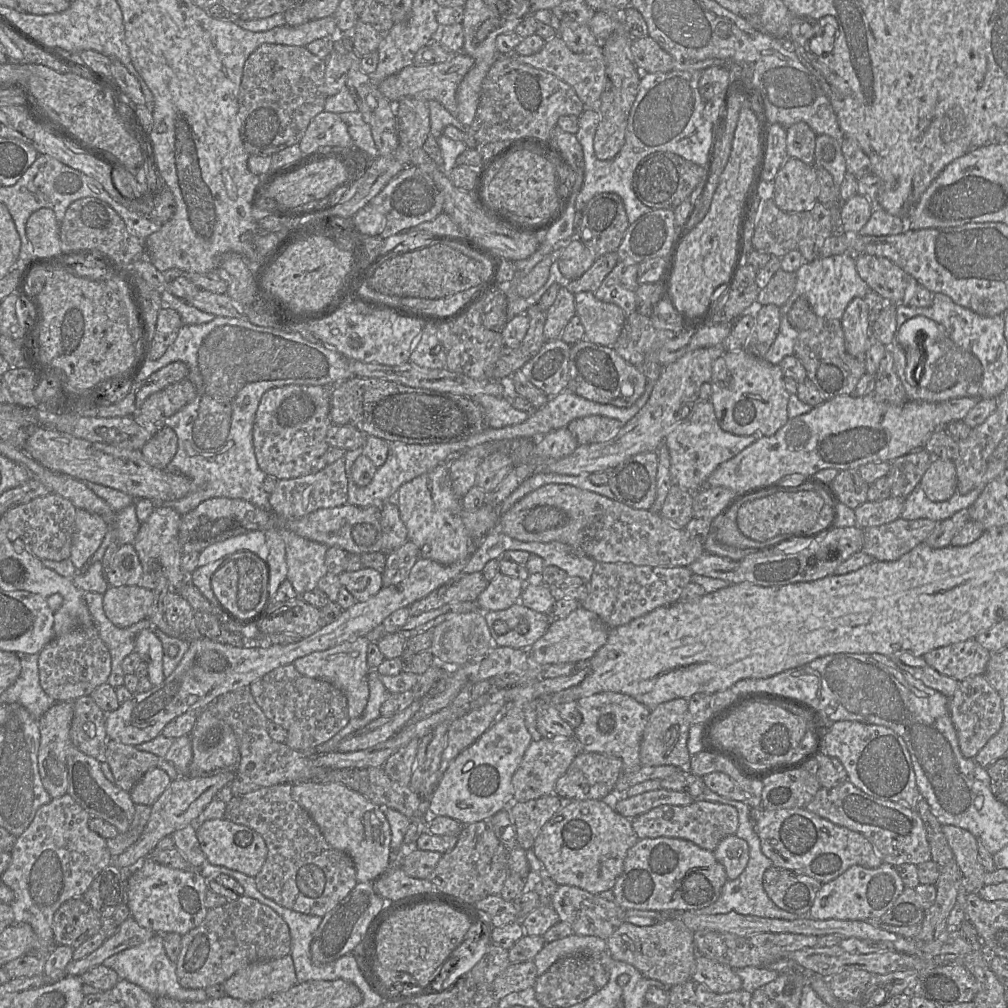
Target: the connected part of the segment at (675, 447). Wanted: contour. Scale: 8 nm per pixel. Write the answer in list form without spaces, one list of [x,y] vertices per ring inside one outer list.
[[[698,401],[692,416],[678,425],[664,439],[670,454],[670,471],[672,484],[697,492],[706,487],[708,477],[722,463],[730,460],[742,450],[755,443],[760,436],[738,436],[724,431],[716,418],[711,401]]]

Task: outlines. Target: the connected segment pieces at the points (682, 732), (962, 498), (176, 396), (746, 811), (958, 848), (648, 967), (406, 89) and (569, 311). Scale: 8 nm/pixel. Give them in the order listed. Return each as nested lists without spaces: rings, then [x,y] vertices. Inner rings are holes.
[[[687,698],[671,699],[651,709],[641,740],[642,766],[674,765],[680,767],[681,771],[689,771],[691,755],[688,752],[687,741],[690,725]]]
[[[918,485],[904,501],[900,517],[905,520],[930,519],[940,522],[950,518],[962,509],[968,509],[979,497],[986,485],[980,485],[969,493],[962,495],[958,492],[942,502],[931,501]]]
[[[184,379],[150,395],[132,417],[138,425],[155,435],[166,426],[166,419],[190,403],[195,396],[194,385]]]
[[[706,785],[704,787],[704,799],[707,801],[711,802],[718,802],[722,804],[727,804],[730,806],[733,806],[737,809],[738,812],[738,828],[735,833],[735,835],[739,838],[744,839],[749,846],[749,860],[747,863],[747,866],[745,870],[740,874],[739,877],[737,877],[734,880],[727,880],[727,882],[723,885],[721,889],[721,893],[719,898],[711,905],[708,907],[698,909],[698,910],[688,910],[688,911],[693,911],[694,914],[701,915],[701,914],[721,914],[721,913],[728,913],[728,912],[736,912],[738,914],[743,914],[743,915],[754,915],[754,916],[759,916],[759,917],[764,917],[764,918],[775,918],[775,919],[784,919],[784,920],[797,920],[802,917],[809,917],[808,915],[798,915],[792,912],[787,912],[781,908],[779,908],[777,905],[773,903],[773,901],[768,897],[766,894],[764,888],[763,888],[763,875],[764,872],[770,868],[773,865],[772,860],[770,860],[766,855],[763,854],[761,850],[761,842],[758,834],[754,830],[754,825],[750,817],[750,809],[751,805],[747,802],[742,802],[742,801],[737,801],[737,800],[732,800],[725,798],[713,791],[711,791]]]
[[[942,825],[942,831],[961,871],[963,889],[967,894],[978,894],[986,874],[980,862],[978,840],[968,830],[957,826]]]
[[[666,918],[646,927],[625,922],[606,943],[613,960],[632,965],[643,976],[662,982],[666,988],[691,980],[695,970],[697,952],[693,932],[680,919]]]
[[[460,51],[443,63],[428,66],[407,66],[398,73],[385,78],[377,85],[377,88],[392,104],[406,97],[414,97],[424,101],[434,100],[441,103],[456,118],[457,88],[474,63],[475,61],[471,56]]]
[[[561,286],[554,303],[546,311],[545,338],[547,340],[560,339],[565,326],[575,315],[575,295],[565,286]]]

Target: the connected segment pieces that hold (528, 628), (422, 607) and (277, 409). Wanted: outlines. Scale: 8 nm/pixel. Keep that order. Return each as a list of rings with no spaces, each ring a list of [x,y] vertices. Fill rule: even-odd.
[[[521,602],[510,608],[483,612],[489,626],[494,647],[530,649],[547,631],[552,621],[550,614],[544,614],[526,607]],[[497,621],[507,623],[507,632],[498,634],[494,630]]]
[[[482,571],[462,573],[426,597],[411,604],[408,607],[409,613],[411,616],[418,616],[448,603],[476,601],[488,583],[489,581],[484,577]]]
[[[287,385],[266,391],[253,425],[253,446],[260,469],[278,480],[315,474],[327,466],[325,453],[330,421],[330,398],[334,386]]]

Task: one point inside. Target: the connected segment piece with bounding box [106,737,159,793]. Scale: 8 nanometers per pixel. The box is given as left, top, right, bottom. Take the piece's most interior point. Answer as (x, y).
(128, 764)

